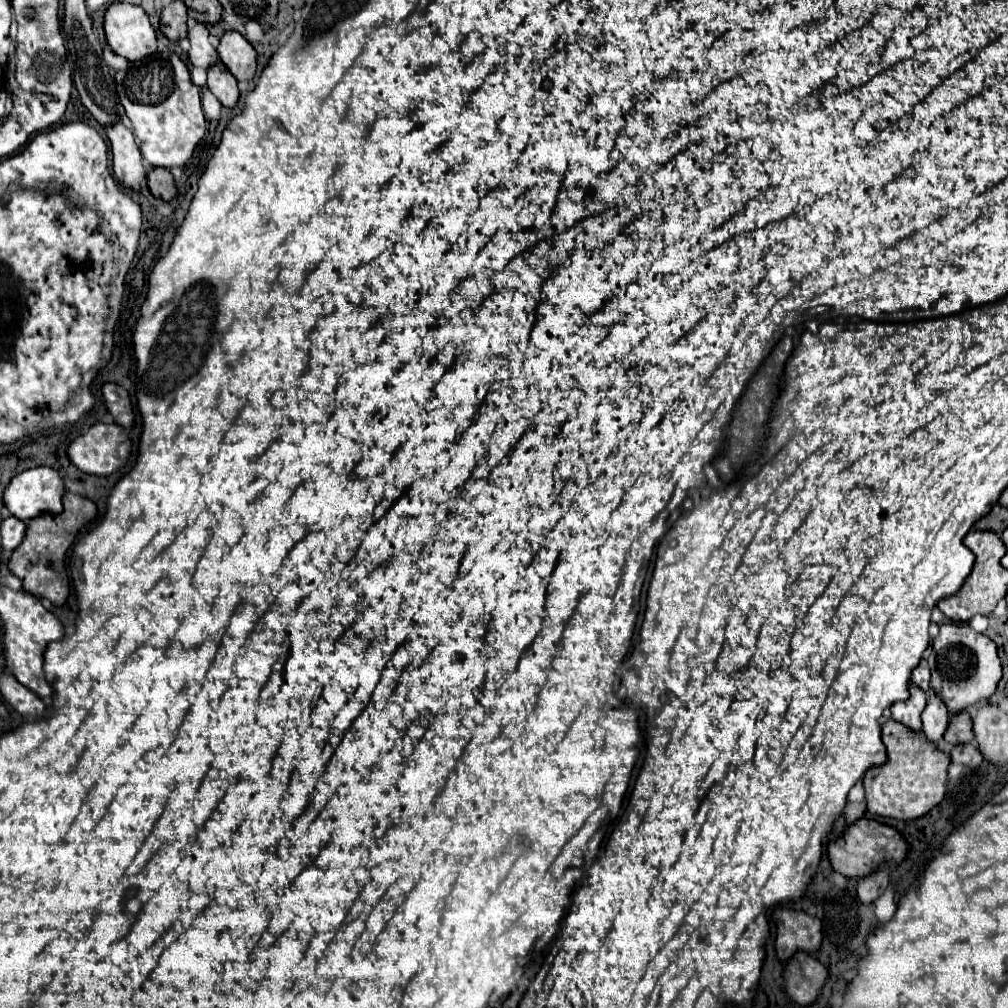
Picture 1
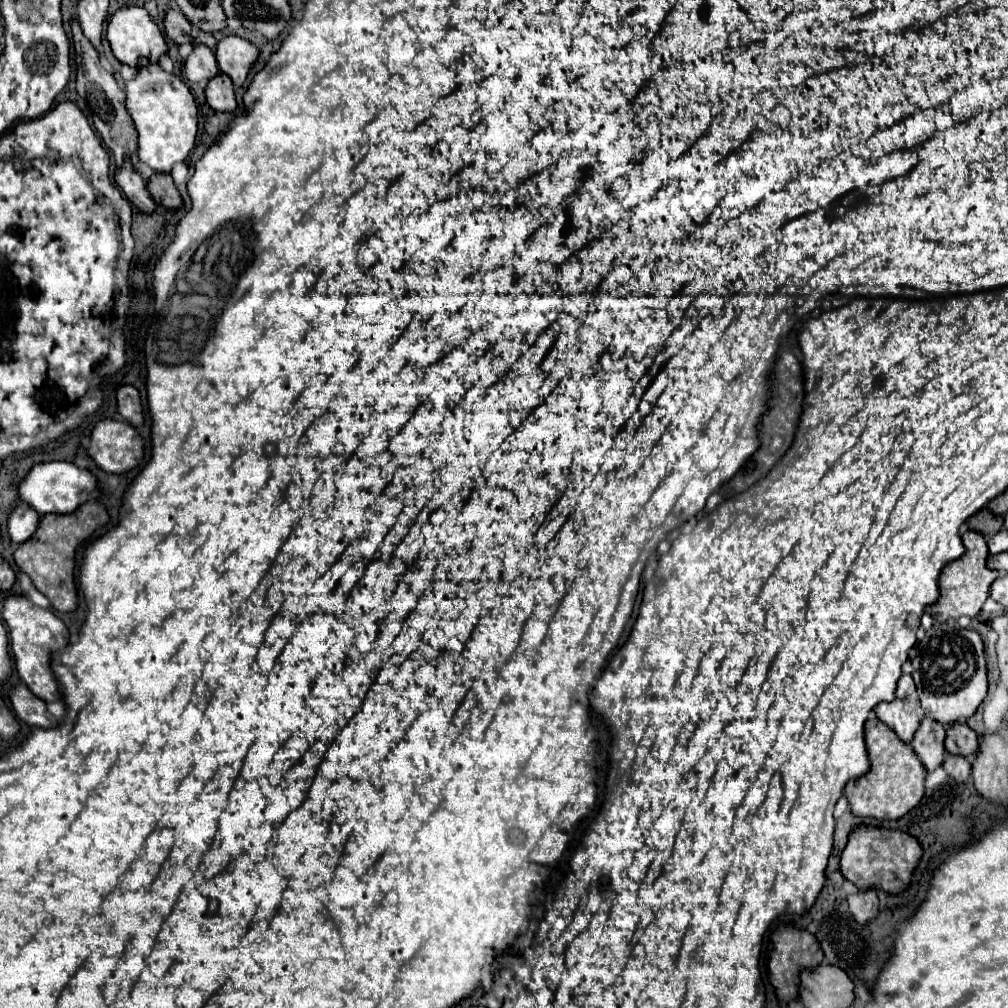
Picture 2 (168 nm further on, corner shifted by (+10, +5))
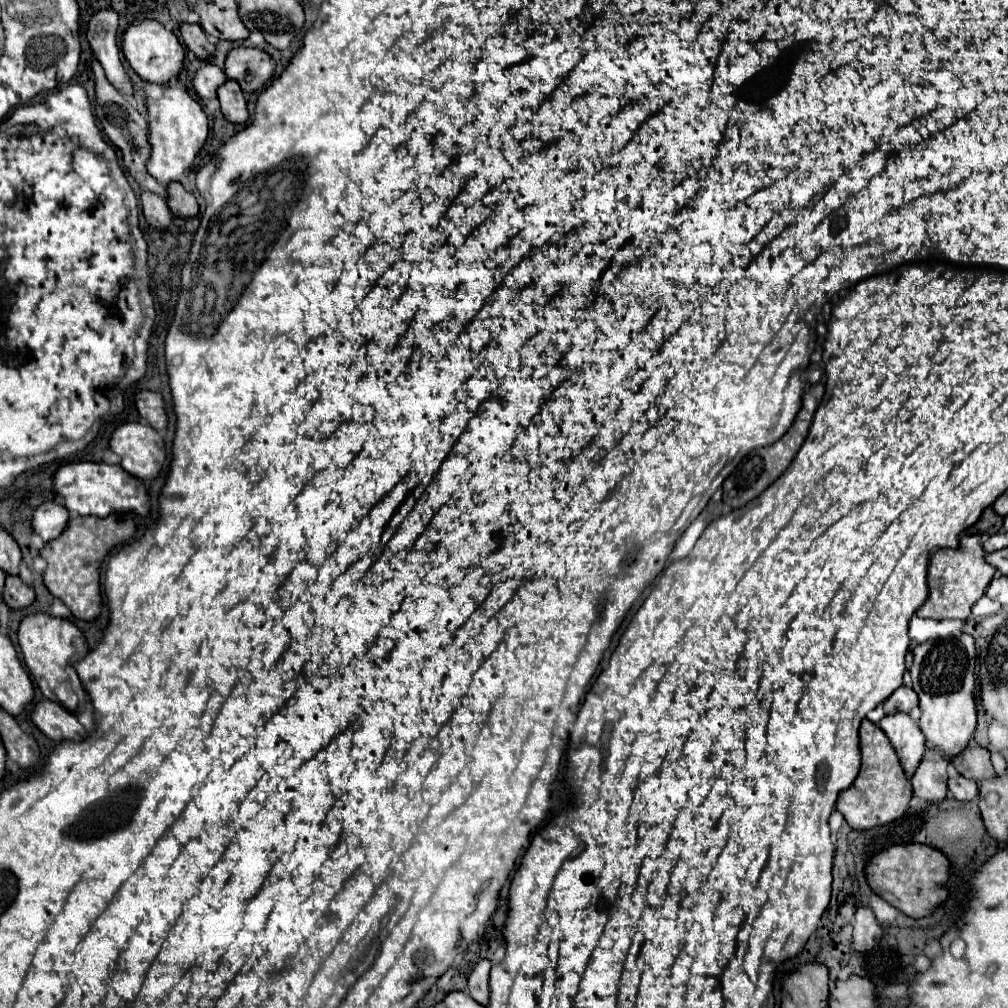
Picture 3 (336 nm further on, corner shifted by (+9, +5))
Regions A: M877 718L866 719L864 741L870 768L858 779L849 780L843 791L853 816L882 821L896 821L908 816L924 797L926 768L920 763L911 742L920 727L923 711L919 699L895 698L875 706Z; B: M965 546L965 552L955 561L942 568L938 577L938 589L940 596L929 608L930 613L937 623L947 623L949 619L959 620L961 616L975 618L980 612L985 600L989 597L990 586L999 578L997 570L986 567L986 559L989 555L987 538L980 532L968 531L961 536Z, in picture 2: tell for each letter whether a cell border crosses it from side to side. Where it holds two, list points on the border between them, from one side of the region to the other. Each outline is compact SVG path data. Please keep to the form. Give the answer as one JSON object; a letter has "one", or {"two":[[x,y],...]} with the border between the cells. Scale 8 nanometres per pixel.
{"A":{"two":[[877,716],[902,741],[910,745]]},"B":"one"}

